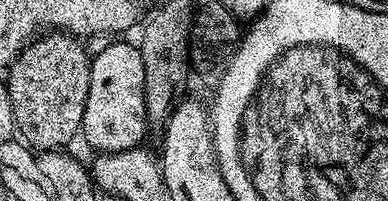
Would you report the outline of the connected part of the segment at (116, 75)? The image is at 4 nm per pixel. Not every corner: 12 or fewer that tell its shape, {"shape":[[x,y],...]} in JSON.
{"shape":[[115,39],[91,57],[82,140],[144,144],[145,63]]}

